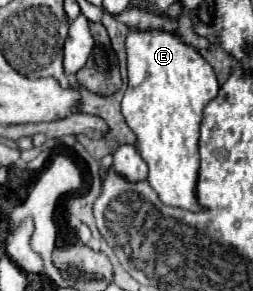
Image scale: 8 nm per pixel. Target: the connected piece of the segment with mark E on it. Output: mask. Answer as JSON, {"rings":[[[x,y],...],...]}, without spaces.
{"rings":[[[130,30],[126,36],[126,54],[128,88],[122,98],[122,114],[138,138],[140,156],[148,164],[148,182],[164,204],[200,212],[204,208],[196,198],[200,166],[198,134],[202,110],[218,94],[214,70],[196,48],[160,30]]]}

